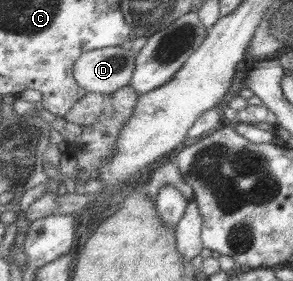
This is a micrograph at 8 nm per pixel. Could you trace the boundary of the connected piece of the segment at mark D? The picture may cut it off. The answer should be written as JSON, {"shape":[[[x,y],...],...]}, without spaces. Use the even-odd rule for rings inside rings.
{"shape":[[[122,46],[103,47],[84,52],[73,65],[73,76],[76,83],[80,84],[87,92],[104,93],[111,95],[112,92],[126,87],[131,82],[138,51],[136,49],[124,49]]]}

